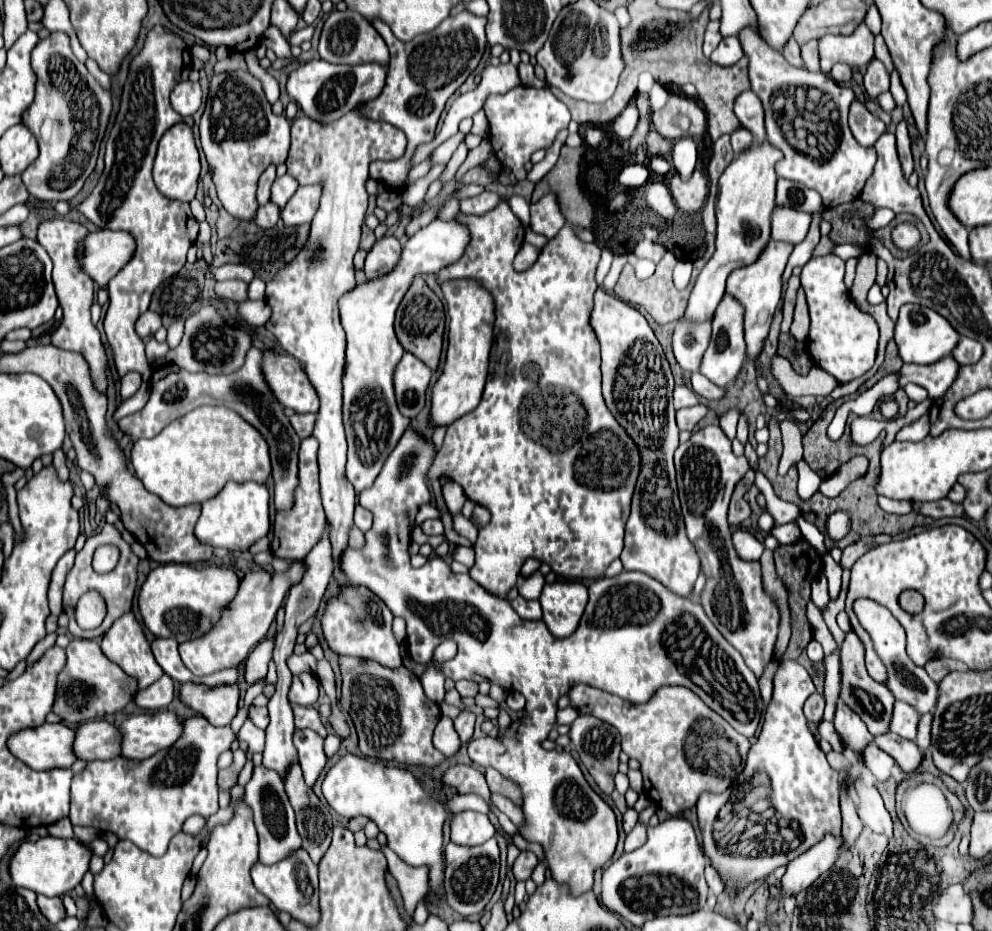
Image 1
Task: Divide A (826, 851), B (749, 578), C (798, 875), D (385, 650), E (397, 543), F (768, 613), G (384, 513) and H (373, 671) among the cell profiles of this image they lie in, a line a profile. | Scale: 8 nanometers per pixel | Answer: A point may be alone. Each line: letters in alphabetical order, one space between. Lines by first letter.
A C
B F
D
E G
H

